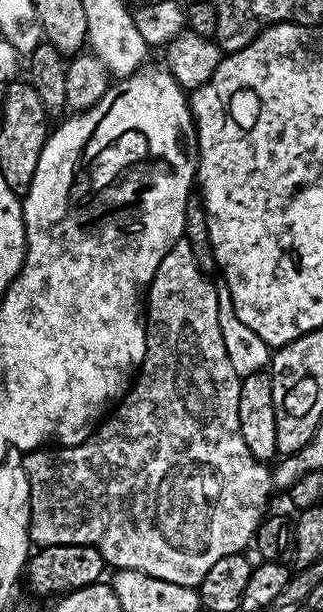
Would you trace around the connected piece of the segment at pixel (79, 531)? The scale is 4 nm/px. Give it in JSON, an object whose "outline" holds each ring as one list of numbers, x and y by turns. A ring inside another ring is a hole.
{"outline":[[185,239,172,241,169,255,161,259,161,263,155,267,153,279,149,282,145,290,145,324,147,327,147,350,145,359,141,363,141,374,143,378,136,380,130,386,129,392,118,402,119,407,115,414,96,428,90,435,84,436,78,443,68,444,66,447,44,447,42,449,30,450,23,457,23,470,29,479,29,495,31,496,31,539,36,546,44,545,92,545,101,551,104,562,115,569,128,569,129,571,145,571,145,575,153,575,153,579,165,579,169,583,181,583,198,587,201,579,205,579,205,574,216,565,220,559,225,559,225,555,244,552,252,544,255,531,259,528,259,522,263,520,268,512,267,500,273,494,273,473,264,462,255,460,255,457,245,447,245,439,241,439,241,423,237,419,237,407,239,406,239,382,241,378,235,373,233,366,229,363,226,355,224,340,221,337,220,324,217,321,217,297,216,282,211,282,208,274,197,263,193,255,193,247],[171,465,217,465,217,467,191,467,193,471,201,473,227,473,227,471,239,471,243,473,243,485,199,485,197,491,201,497,247,497,247,507,241,507,239,513,229,515,229,517,219,517,219,537,223,537,223,547,199,547,201,543,195,543,185,539,179,531,183,527,181,513,171,513,171,505,179,505,177,501,171,503,175,495,163,495,165,487,159,487,159,481,163,473]]}

